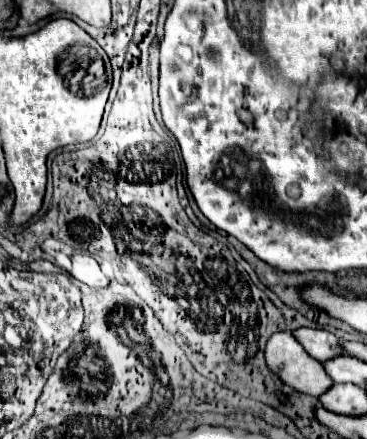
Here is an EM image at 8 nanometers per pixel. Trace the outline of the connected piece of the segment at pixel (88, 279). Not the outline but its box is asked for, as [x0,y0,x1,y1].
[69,255,109,287]

